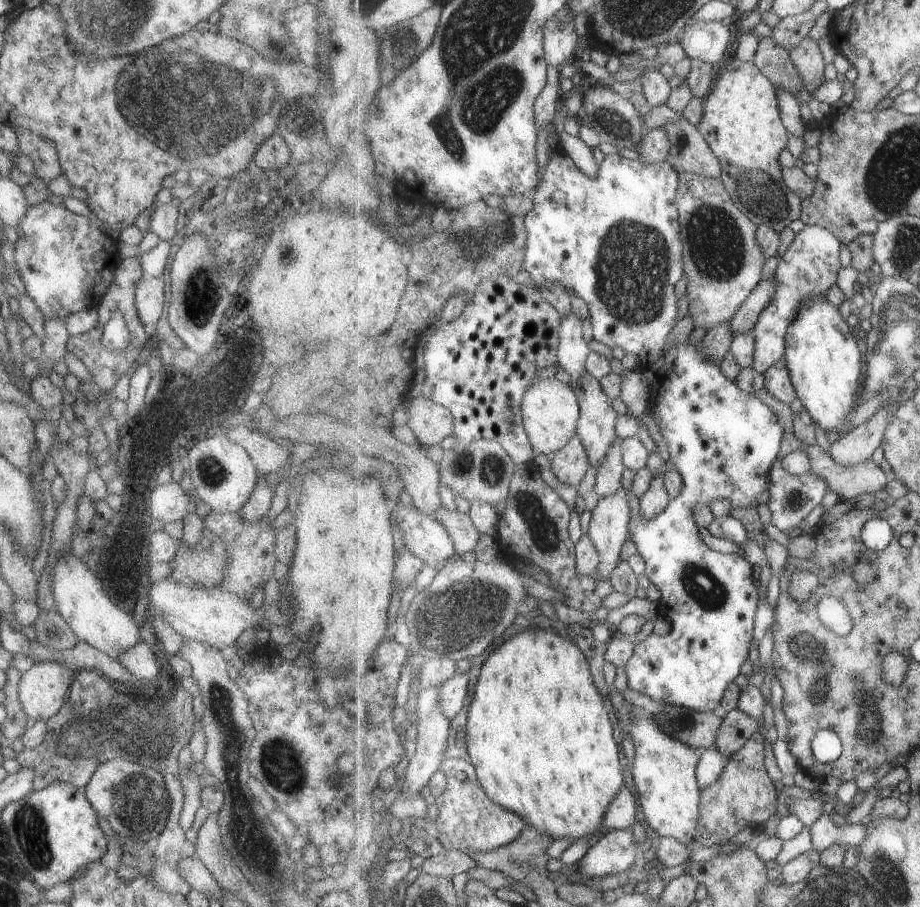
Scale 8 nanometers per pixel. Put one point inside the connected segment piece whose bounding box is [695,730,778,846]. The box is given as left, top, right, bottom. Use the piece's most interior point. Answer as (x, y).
(746, 795)

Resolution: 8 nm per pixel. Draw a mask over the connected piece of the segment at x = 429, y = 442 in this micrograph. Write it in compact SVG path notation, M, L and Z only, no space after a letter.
M424 395L409 399L408 425L425 447L440 444L444 438L455 435L456 418L444 405Z

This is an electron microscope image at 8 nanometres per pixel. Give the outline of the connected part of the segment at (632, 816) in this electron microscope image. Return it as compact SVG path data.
M624 786L606 814L604 824L607 831L629 829L634 826L640 820L638 808L640 806L638 806L638 798L634 796L634 791Z

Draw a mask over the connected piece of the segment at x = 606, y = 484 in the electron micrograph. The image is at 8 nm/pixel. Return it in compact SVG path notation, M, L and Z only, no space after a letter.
M618 436L618 440L610 446L610 454L606 462L602 464L597 474L597 481L594 487L600 498L608 498L618 494L624 488L624 472L628 466L624 460L624 442L626 438Z

